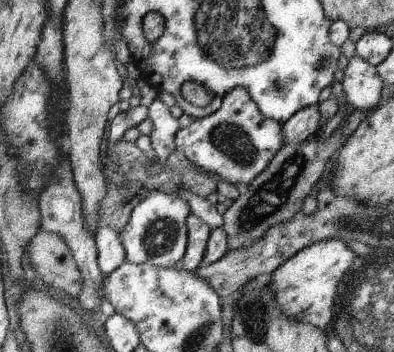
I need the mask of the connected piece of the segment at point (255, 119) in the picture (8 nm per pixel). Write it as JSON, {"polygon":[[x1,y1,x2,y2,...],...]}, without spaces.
{"polygon":[[234,87,223,96,223,102,219,110,211,115,196,118,192,123,180,129,175,134,175,145,185,158,196,163,208,172,217,174,219,179,228,181,235,185,248,186,252,183,274,160,275,156,282,150,285,144,283,125,274,119,265,117,259,105,251,97,249,90,244,87]]}

